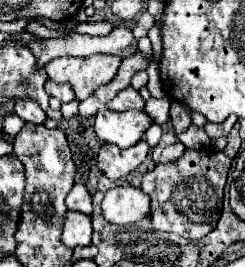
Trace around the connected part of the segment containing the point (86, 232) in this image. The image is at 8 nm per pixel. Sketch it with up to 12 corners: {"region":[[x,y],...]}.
{"region":[[68,211],[62,241],[74,249],[90,245],[92,221],[88,215]]}

